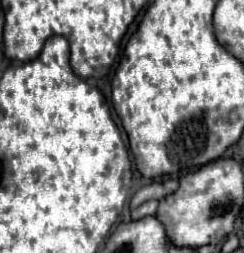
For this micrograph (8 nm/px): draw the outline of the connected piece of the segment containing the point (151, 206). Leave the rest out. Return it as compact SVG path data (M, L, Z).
M147 200L145 204L141 204L139 208L135 208L133 212L131 212L131 218L133 220L139 220L139 218L143 218L143 216L153 216L155 212L157 212L157 200Z

